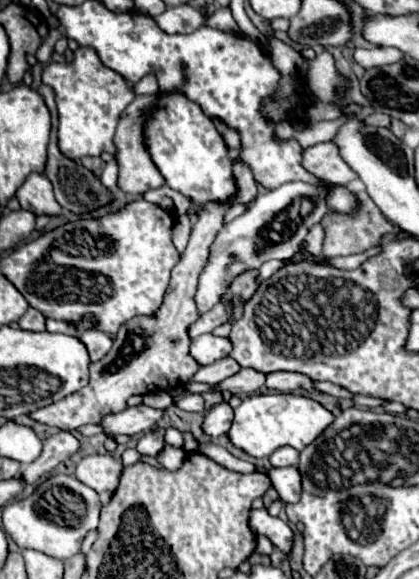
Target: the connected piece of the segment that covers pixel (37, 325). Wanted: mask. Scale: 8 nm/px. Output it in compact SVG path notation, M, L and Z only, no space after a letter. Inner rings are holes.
M29 307L17 325L19 329L25 329L25 331L45 331L45 317L37 309Z

